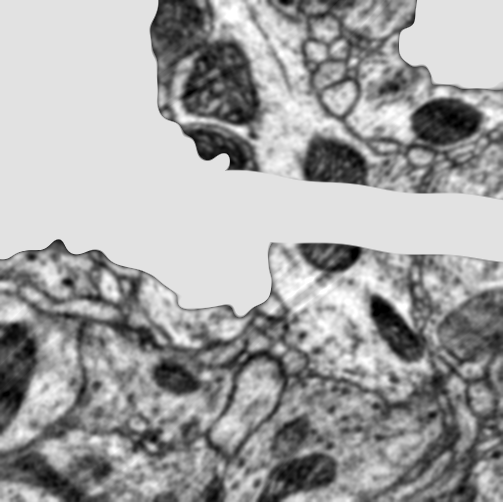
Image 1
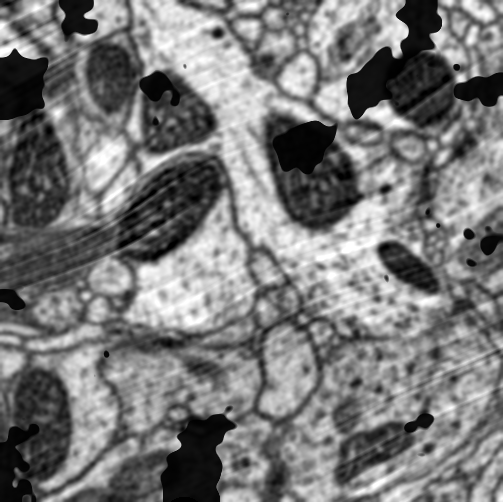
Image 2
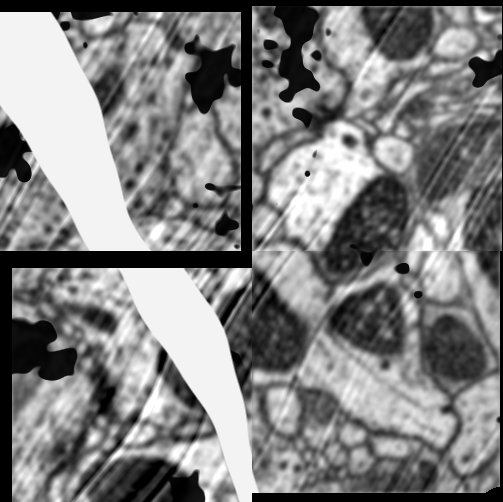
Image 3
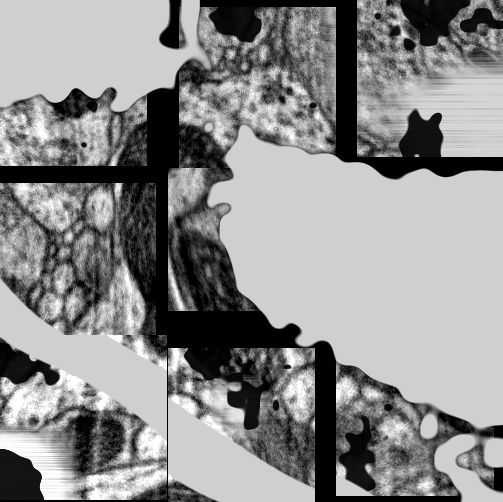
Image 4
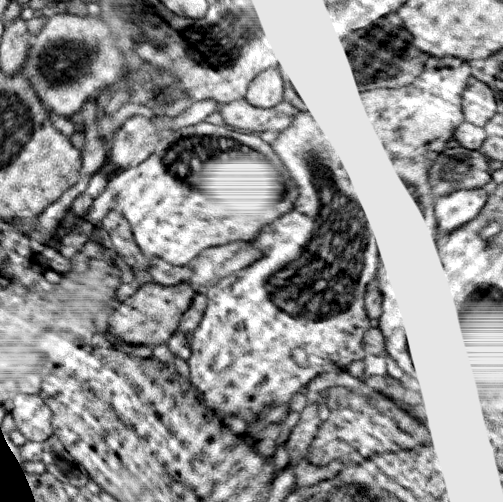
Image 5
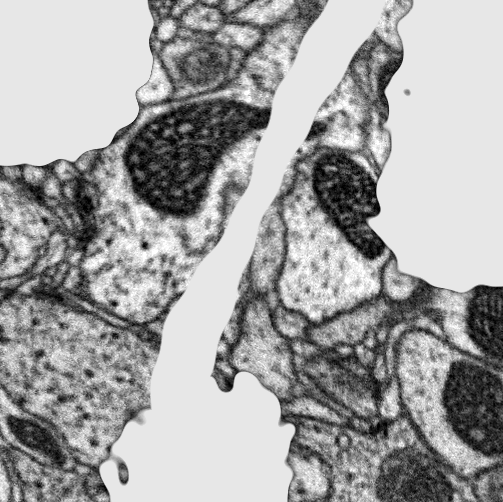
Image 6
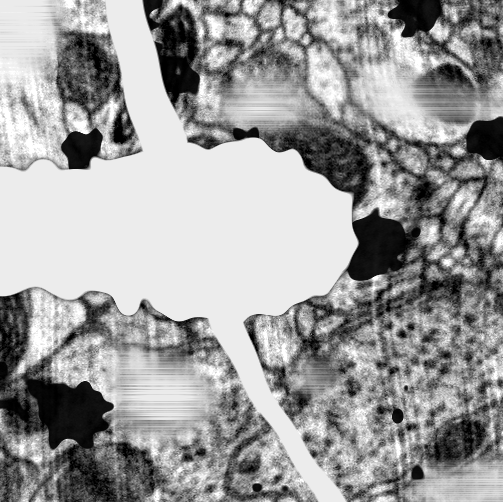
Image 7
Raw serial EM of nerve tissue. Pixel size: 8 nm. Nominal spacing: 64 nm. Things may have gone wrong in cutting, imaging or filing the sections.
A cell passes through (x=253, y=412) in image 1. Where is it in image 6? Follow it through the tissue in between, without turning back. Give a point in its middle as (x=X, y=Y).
(x=263, y=360)

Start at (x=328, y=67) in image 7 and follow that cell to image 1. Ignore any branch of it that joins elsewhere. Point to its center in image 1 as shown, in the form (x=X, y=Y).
(x=339, y=98)

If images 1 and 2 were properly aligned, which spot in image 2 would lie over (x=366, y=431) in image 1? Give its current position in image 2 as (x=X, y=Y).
(x=428, y=387)

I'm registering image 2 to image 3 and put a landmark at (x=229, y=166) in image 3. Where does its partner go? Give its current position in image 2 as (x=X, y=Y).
(x=261, y=346)

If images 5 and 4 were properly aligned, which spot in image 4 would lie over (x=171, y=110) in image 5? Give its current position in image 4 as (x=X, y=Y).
(x=270, y=421)

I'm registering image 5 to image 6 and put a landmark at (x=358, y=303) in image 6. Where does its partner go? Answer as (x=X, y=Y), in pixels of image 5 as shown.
(x=126, y=197)

